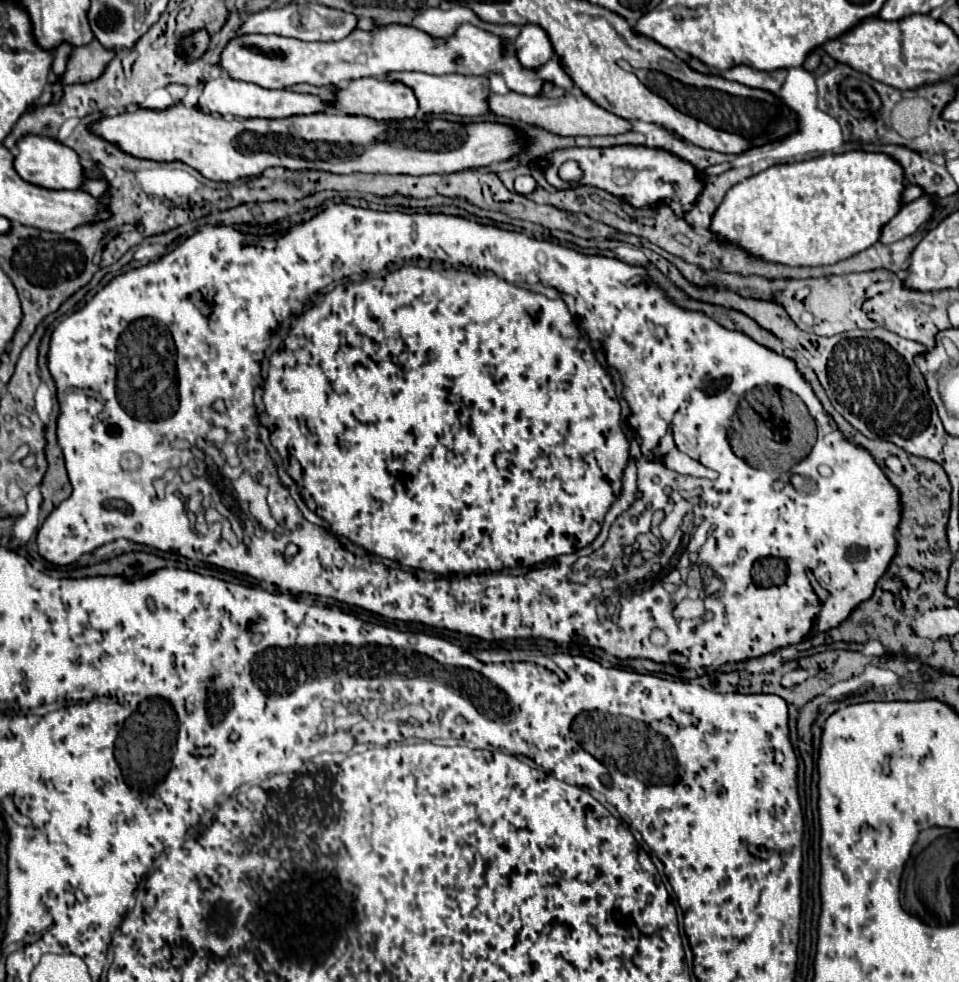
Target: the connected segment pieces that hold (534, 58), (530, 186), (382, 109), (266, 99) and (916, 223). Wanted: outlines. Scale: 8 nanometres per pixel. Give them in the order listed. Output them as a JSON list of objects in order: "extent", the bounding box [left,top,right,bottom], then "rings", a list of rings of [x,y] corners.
[{"extent":[513,25,555,69],"rings":[[[525,25],[513,45],[523,69],[537,69],[555,57],[547,33],[539,25]]]},{"extent":[515,175,535,195],"rings":[[[523,175],[523,177],[517,177],[515,179],[515,191],[519,195],[529,195],[535,191],[535,179],[531,175]]]},{"extent":[331,77,417,121],"rings":[[[361,77],[349,81],[349,87],[337,89],[331,99],[331,107],[345,115],[365,115],[375,121],[401,121],[413,119],[417,113],[417,99],[413,91],[401,83],[387,83],[377,77]]]},{"extent":[199,77,327,119],"rings":[[[219,77],[213,81],[205,83],[203,95],[199,99],[199,107],[207,111],[215,111],[221,115],[233,115],[241,119],[251,119],[251,117],[269,117],[269,119],[279,119],[279,117],[291,117],[291,115],[309,115],[309,113],[319,113],[327,109],[327,101],[313,97],[313,95],[301,95],[293,93],[287,89],[265,89],[255,83],[247,81],[237,81],[229,77]]]},{"extent":[879,195,935,245],"rings":[[[927,195],[919,197],[909,205],[903,205],[899,213],[881,229],[879,241],[889,245],[907,235],[913,235],[925,221],[929,221],[929,217],[933,215],[933,209],[935,209],[935,201]]]}]

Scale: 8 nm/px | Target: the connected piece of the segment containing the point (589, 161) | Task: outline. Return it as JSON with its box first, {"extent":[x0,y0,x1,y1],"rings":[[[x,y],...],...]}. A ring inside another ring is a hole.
{"extent":[527,145,705,213],"rings":[[[613,145],[613,147],[569,147],[569,149],[557,149],[553,153],[547,153],[545,157],[535,157],[527,161],[529,169],[539,171],[549,185],[555,189],[565,189],[561,177],[557,175],[557,169],[565,161],[577,161],[583,169],[583,179],[579,185],[573,187],[585,187],[591,185],[595,189],[603,189],[609,195],[619,197],[627,205],[635,209],[655,209],[663,199],[673,199],[679,203],[681,211],[687,213],[693,209],[697,197],[705,189],[705,175],[691,163],[679,159],[677,155],[665,151],[665,149],[655,149],[655,147],[645,147],[645,145]],[[541,161],[547,161],[549,167],[543,167]]]}

